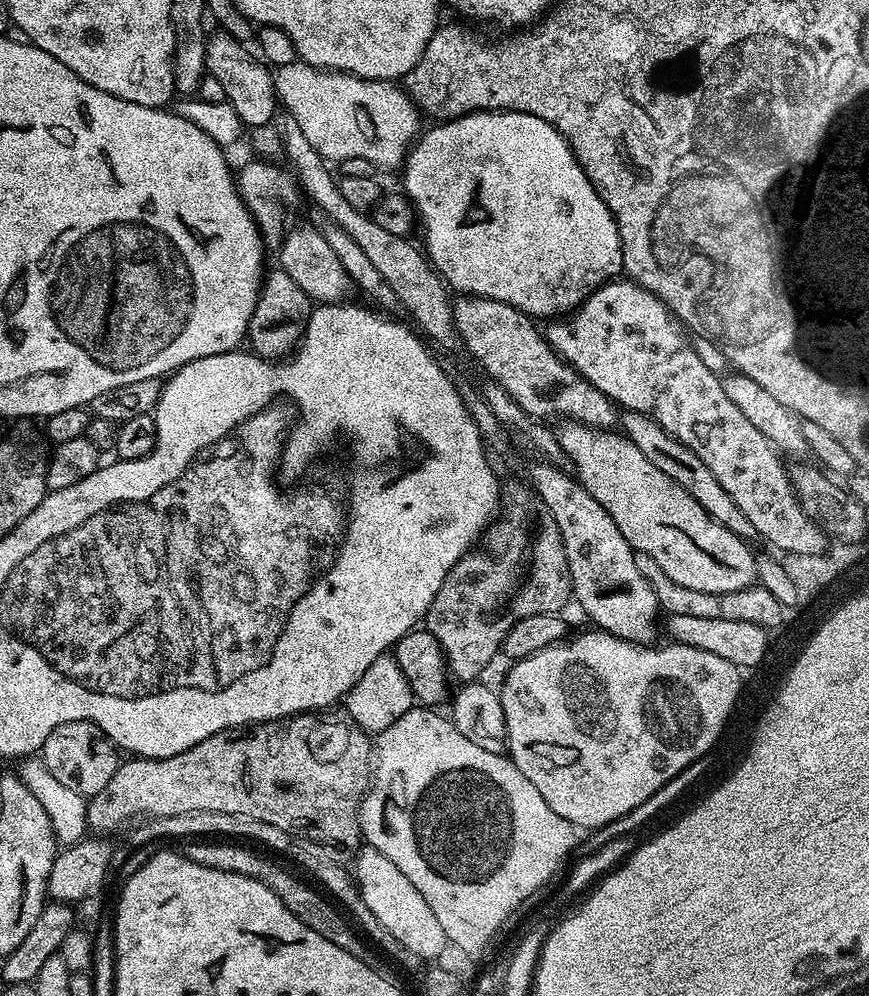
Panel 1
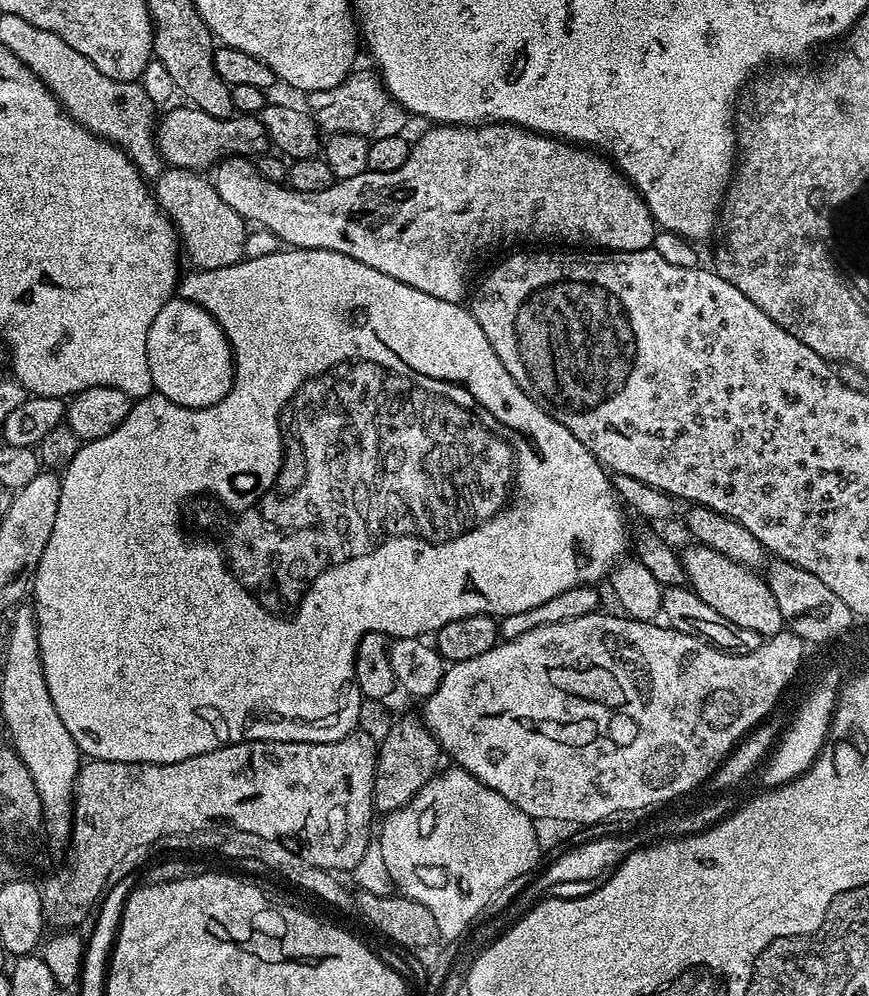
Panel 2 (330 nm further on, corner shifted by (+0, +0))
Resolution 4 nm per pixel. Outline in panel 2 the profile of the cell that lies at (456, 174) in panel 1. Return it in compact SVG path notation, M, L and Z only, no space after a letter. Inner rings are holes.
M485 122L479 126L432 126L420 141L411 145L408 160L398 170L389 172L373 172L354 174L354 178L336 180L328 189L320 193L302 193L284 184L271 184L258 170L255 161L244 154L232 154L223 157L216 168L212 185L222 199L228 212L238 213L245 222L257 220L257 225L273 232L277 241L288 248L321 248L334 250L338 254L346 254L366 266L374 266L374 270L382 270L382 274L390 274L390 278L398 278L398 282L406 282L406 286L414 286L414 290L422 290L422 294L434 294L434 298L442 298L442 302L461 303L469 295L468 275L472 272L472 263L487 248L500 244L503 240L520 240L528 236L536 228L536 236L540 240L565 240L568 246L595 246L610 252L633 252L653 247L658 225L652 219L646 202L639 192L625 180L620 169L611 160L597 154L587 146L570 144L566 140L558 140L554 136L544 136L541 132L531 132L529 128L519 128L516 124L503 122Z

